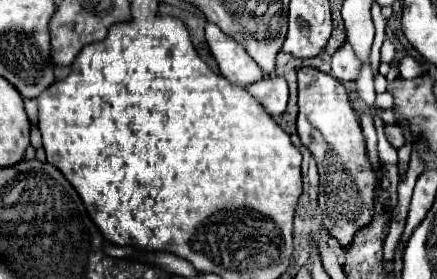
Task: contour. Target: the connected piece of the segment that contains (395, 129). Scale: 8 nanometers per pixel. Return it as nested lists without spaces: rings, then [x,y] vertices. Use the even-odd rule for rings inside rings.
[[[386,125],[386,139],[388,139],[396,149],[400,149],[400,147],[406,143],[404,133],[402,133],[402,129],[400,129],[398,125]]]

